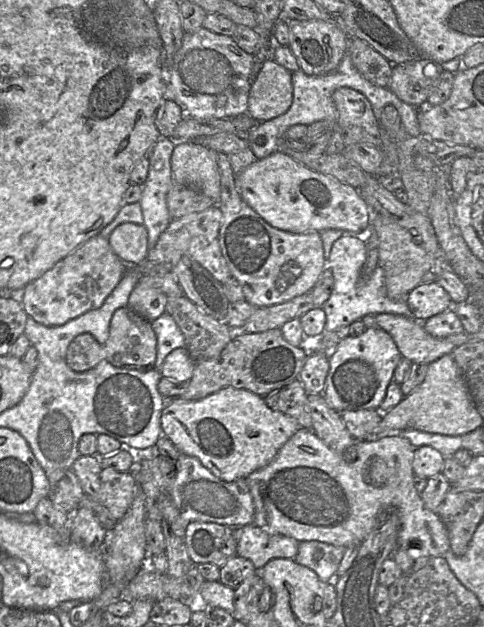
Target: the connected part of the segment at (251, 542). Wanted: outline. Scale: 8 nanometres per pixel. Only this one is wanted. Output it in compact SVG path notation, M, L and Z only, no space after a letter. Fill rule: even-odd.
M253 524L235 527L235 538L237 555L250 560L256 570L275 558L295 559L300 544L292 537L269 534Z

